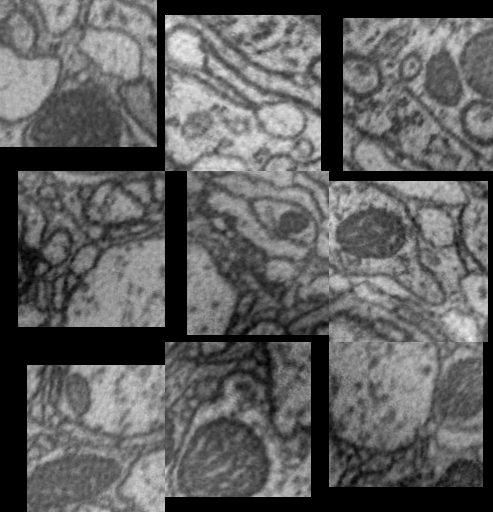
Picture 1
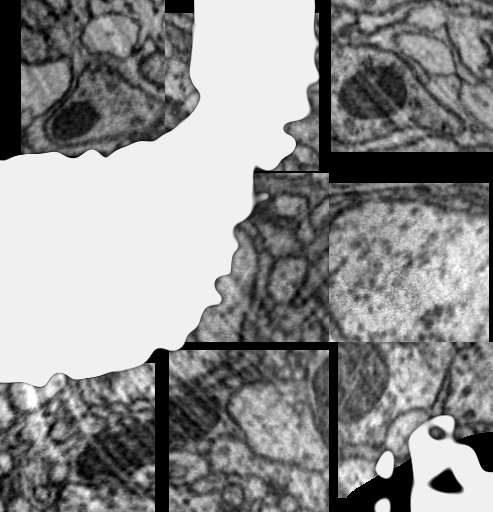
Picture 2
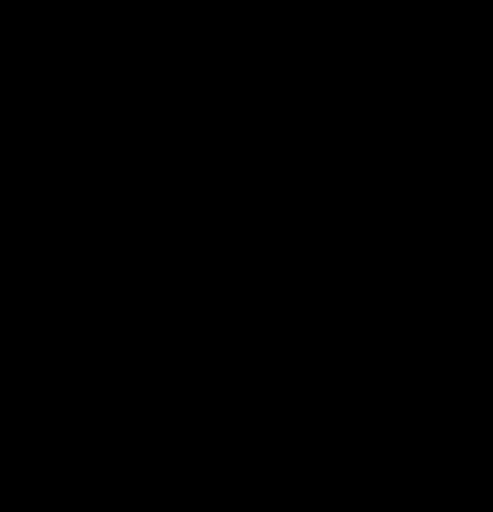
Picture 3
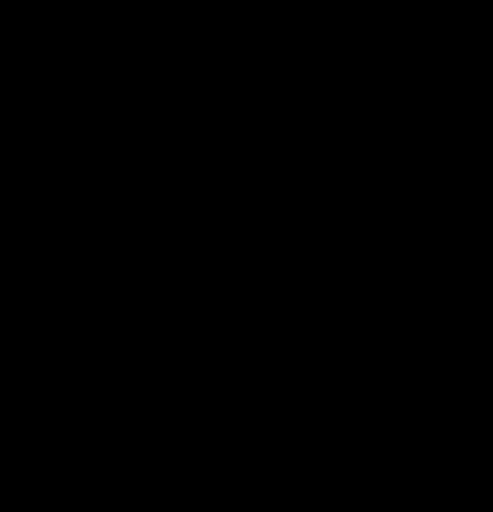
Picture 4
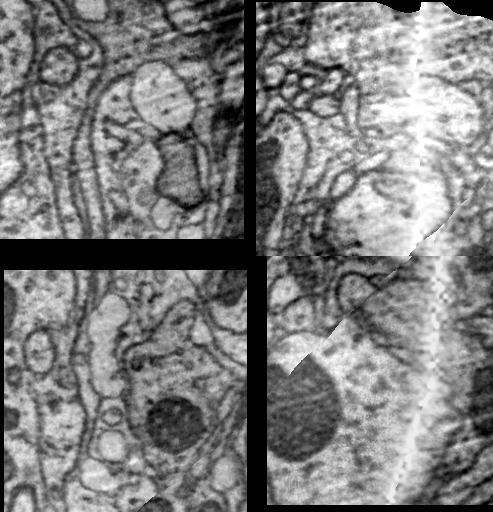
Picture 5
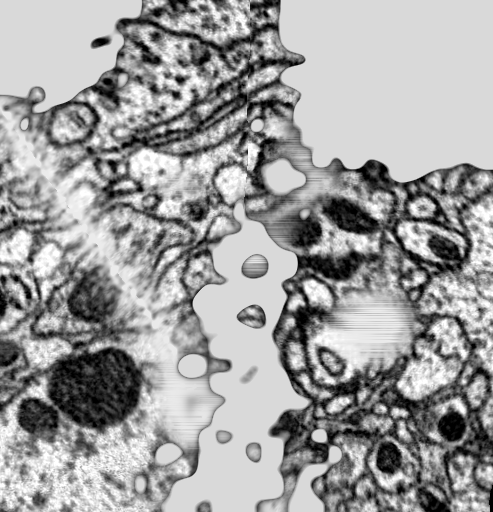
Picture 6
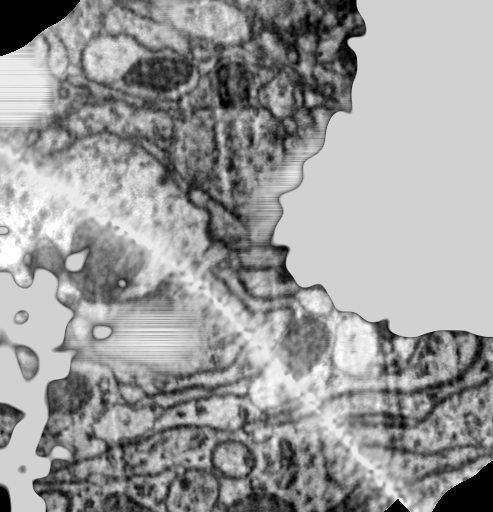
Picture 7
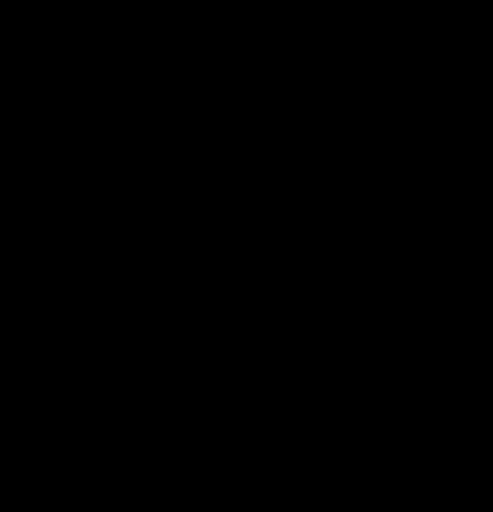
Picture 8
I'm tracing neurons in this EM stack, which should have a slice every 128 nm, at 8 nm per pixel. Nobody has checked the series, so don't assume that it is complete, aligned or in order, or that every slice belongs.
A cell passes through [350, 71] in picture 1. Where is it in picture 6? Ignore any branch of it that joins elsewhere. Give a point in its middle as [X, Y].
[72, 124]

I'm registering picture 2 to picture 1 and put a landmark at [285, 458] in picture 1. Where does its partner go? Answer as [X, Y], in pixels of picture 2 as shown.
[394, 343]

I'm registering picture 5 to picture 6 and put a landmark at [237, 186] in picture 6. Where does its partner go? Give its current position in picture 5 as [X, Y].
[163, 212]

